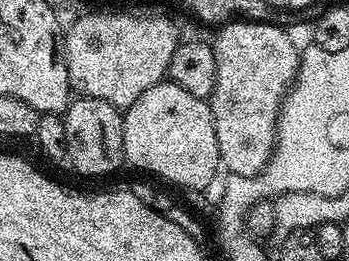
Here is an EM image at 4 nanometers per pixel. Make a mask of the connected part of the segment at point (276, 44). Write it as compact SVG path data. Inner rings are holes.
M230 20L226 25L217 27L215 38L212 38L214 55L216 56L216 84L212 88L208 99L212 120L216 124L216 148L218 149L218 160L221 169L227 175L235 174L251 178L256 176L268 164L268 160L274 151L274 139L278 133L278 113L282 110L282 99L286 97L289 89L294 84L294 77L298 74L298 63L300 61L299 47L294 47L294 42L278 26L273 26L270 20Z

